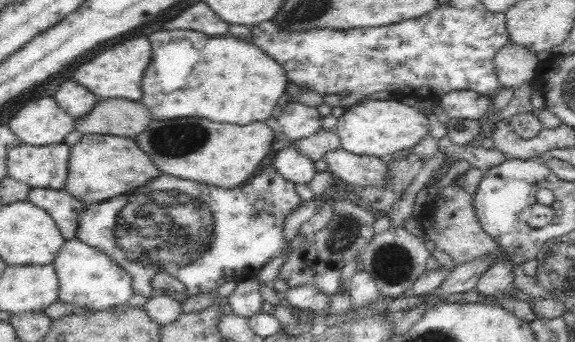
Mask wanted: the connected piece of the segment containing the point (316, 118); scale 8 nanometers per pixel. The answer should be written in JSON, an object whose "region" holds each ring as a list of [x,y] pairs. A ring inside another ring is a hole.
{"region":[[[283,100],[282,104],[282,114],[277,119],[282,133],[286,134],[289,140],[298,140],[316,134],[321,129],[321,115],[317,107],[306,106],[294,100]]]}

